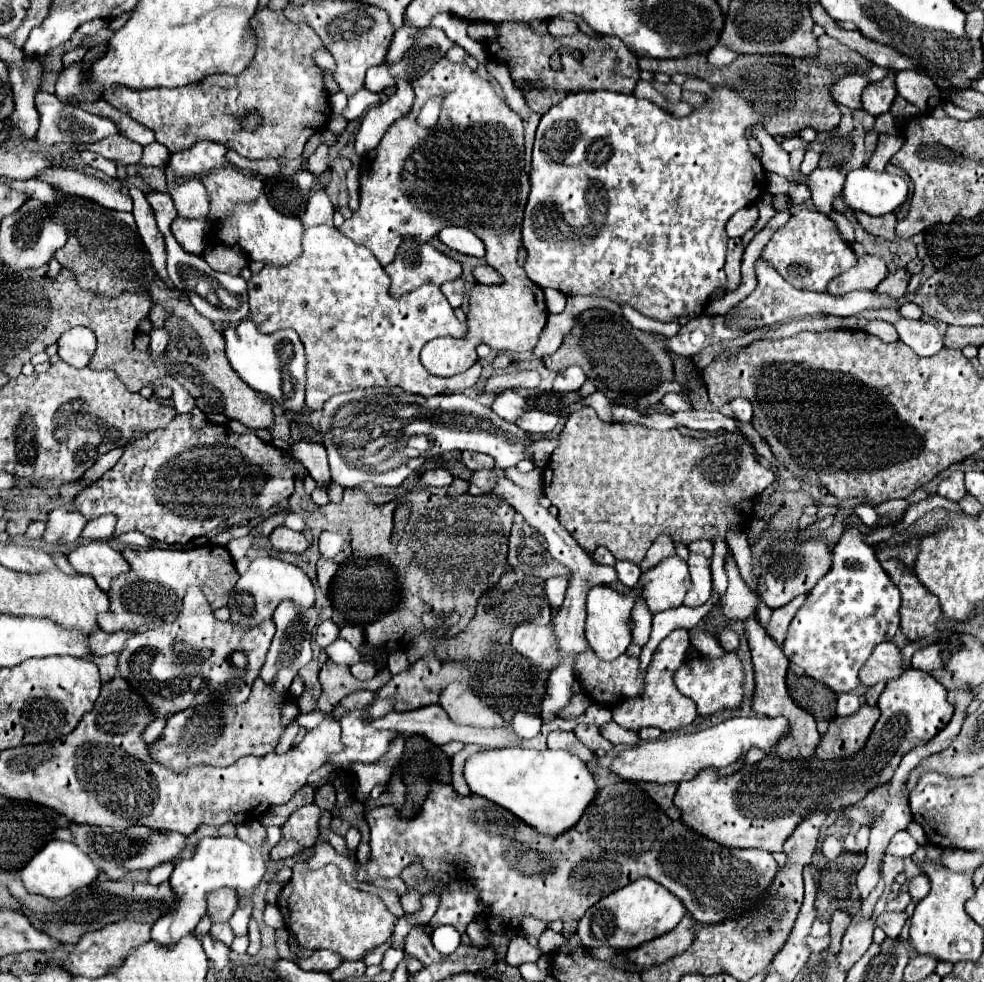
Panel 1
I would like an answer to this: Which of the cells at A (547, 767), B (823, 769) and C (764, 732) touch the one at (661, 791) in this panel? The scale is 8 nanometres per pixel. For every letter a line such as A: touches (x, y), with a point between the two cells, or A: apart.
A: apart
B: touches (674, 804)
C: touches (659, 782)

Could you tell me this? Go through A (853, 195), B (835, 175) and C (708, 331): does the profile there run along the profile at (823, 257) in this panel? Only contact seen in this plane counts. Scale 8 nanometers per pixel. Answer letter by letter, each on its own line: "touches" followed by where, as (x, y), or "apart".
A: apart
B: touches (821, 212)
C: touches (787, 281)

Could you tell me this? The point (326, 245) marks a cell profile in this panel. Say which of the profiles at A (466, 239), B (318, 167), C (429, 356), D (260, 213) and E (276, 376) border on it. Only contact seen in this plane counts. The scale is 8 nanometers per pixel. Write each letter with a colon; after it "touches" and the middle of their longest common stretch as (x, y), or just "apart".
A: apart
B: apart
C: touches (438, 338)
D: touches (292, 260)
E: touches (304, 351)

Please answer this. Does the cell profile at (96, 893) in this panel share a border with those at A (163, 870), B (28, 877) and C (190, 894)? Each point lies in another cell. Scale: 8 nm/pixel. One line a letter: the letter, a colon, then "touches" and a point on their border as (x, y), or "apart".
A: touches (155, 884)
B: touches (46, 896)
C: touches (175, 903)

